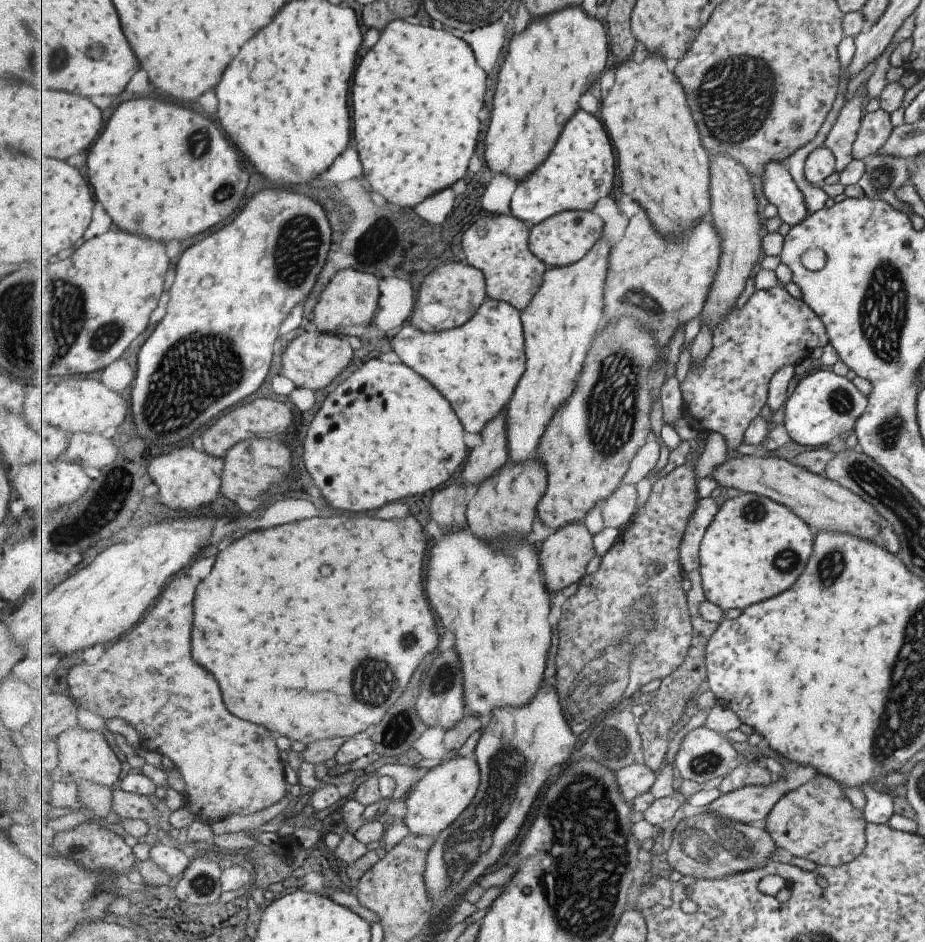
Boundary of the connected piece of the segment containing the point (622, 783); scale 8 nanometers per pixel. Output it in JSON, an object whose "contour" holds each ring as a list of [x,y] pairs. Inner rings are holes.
{"contour":[[[641,761],[635,762],[617,772],[619,778],[619,788],[623,790],[623,795],[627,802],[632,803],[634,798],[649,792],[653,784],[657,782],[658,772],[651,770],[647,764]]]}

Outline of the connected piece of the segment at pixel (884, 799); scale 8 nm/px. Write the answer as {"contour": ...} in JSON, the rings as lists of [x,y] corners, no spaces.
{"contour":[[[861,784],[860,787],[865,795],[865,806],[862,808],[864,822],[886,824],[892,814],[894,792],[877,788],[875,791],[871,787],[871,784]]]}

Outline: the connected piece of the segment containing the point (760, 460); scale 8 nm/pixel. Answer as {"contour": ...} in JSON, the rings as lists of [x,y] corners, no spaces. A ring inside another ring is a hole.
{"contour":[[[731,455],[719,468],[715,468],[711,476],[717,485],[725,488],[738,489],[744,493],[754,493],[767,496],[779,504],[794,509],[806,524],[811,524],[815,531],[847,532],[851,536],[859,536],[863,540],[877,539],[877,530],[881,524],[886,524],[882,517],[861,497],[839,486],[837,482],[801,468],[792,460],[782,458]]]}

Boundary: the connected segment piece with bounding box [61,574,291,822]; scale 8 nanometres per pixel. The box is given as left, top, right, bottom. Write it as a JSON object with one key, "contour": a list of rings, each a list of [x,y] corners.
{"contour":[[[179,574],[174,576],[167,584],[166,590],[162,593],[160,598],[146,614],[146,616],[133,628],[132,632],[129,632],[125,638],[121,638],[119,642],[115,642],[103,656],[101,656],[101,662],[97,664],[89,664],[81,662],[77,666],[71,667],[69,670],[69,676],[65,676],[61,687],[76,701],[78,706],[84,708],[93,714],[99,714],[103,716],[105,720],[111,720],[111,718],[121,718],[125,722],[129,722],[134,730],[139,734],[141,745],[146,747],[149,751],[167,756],[173,764],[178,768],[180,774],[185,783],[184,799],[188,803],[188,811],[196,814],[200,820],[206,821],[218,821],[225,819],[231,815],[249,816],[249,814],[255,814],[259,810],[265,810],[269,806],[275,806],[277,802],[281,802],[285,796],[287,796],[287,790],[291,787],[285,780],[285,768],[284,762],[281,760],[281,752],[275,744],[275,736],[271,730],[263,728],[263,726],[257,726],[253,722],[245,722],[237,716],[233,716],[225,704],[223,704],[223,696],[221,696],[221,688],[217,684],[217,680],[205,670],[201,668],[193,656],[191,656],[191,634],[193,634],[193,616],[195,616],[195,590],[197,586],[201,584],[199,578],[191,578],[191,576],[185,576],[185,574]]]}

